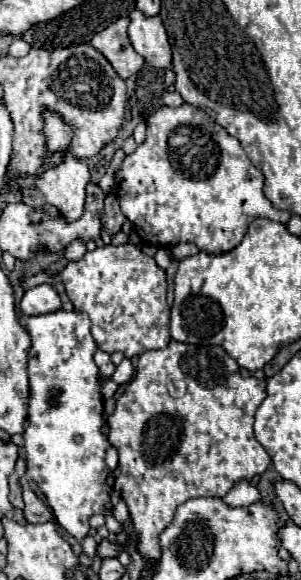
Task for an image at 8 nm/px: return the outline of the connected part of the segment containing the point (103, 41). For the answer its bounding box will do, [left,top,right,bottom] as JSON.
[90,18,144,80]

